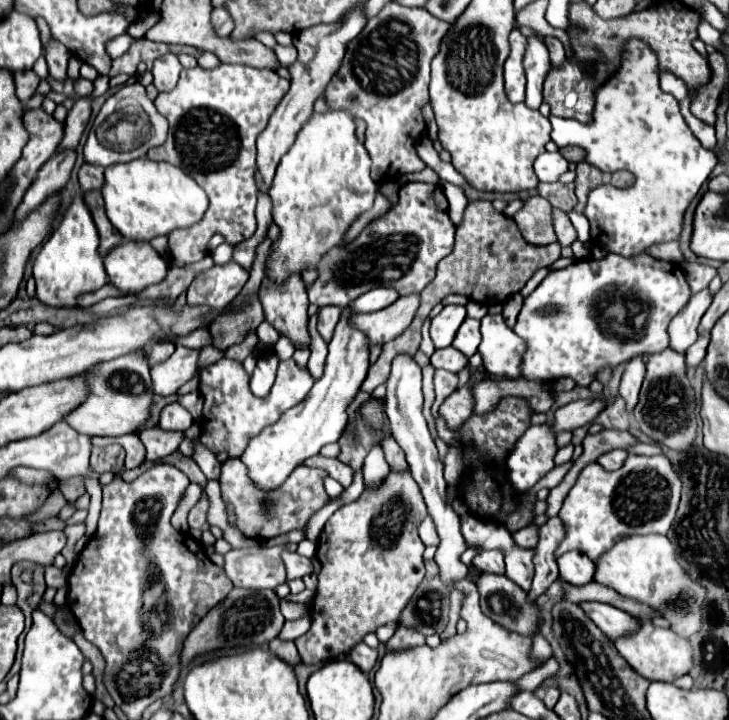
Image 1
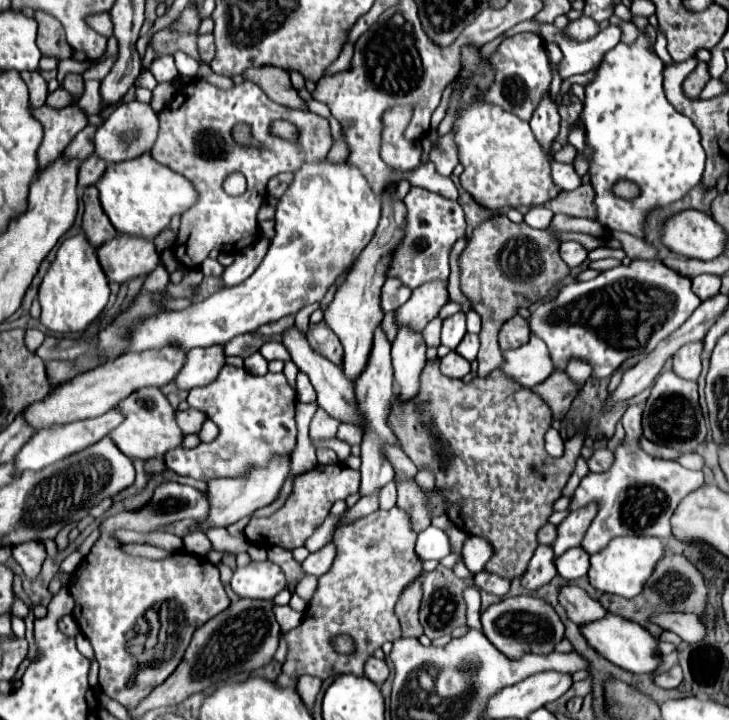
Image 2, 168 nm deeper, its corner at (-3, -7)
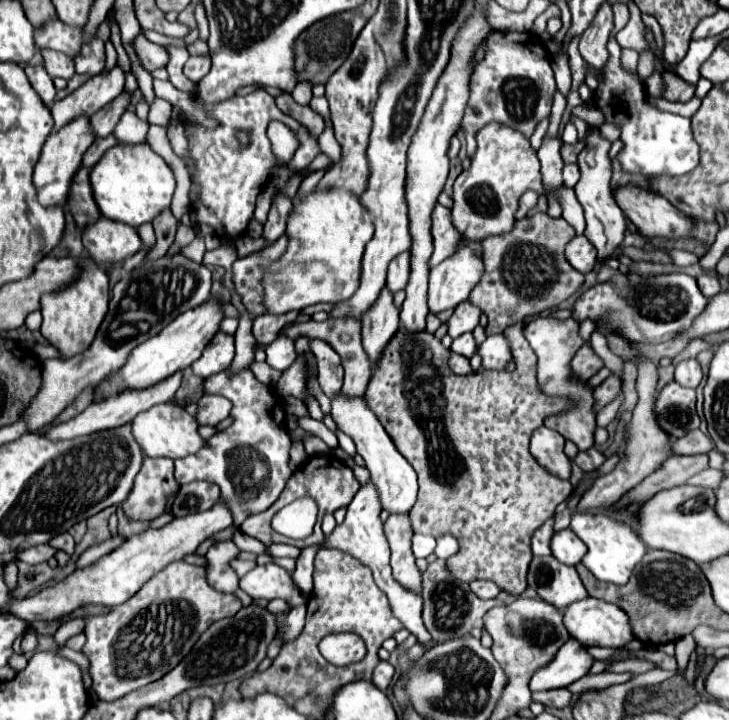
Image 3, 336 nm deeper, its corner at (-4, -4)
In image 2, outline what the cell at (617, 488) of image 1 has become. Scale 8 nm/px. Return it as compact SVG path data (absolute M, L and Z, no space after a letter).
M629 406L621 422L627 436L625 444L615 450L615 466L611 466L611 472L587 474L571 496L571 504L567 508L569 512L575 512L585 508L587 504L597 504L599 512L581 540L583 550L591 556L601 552L613 538L619 536L669 538L671 516L677 510L679 502L703 484L703 472L687 470L675 460L647 456L645 452L639 452L639 448L635 448L635 440L639 440L641 436L641 406Z

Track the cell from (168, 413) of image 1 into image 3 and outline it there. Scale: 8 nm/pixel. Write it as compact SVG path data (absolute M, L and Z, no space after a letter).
M204 393L198 401L196 421L200 425L218 425L222 419L230 415L230 409L232 409L232 403L226 397Z

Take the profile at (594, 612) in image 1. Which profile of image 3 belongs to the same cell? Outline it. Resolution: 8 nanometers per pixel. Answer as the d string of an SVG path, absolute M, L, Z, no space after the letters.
M534 557L530 561L528 585L540 599L562 611L570 603L588 597L576 569L556 561L554 557Z

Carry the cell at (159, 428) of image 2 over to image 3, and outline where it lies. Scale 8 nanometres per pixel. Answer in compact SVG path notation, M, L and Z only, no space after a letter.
M162 403L146 413L138 413L132 419L132 431L136 441L140 441L140 447L144 449L146 457L170 457L170 459L182 459L192 453L198 453L206 441L198 433L198 423L192 415L186 413L184 407Z

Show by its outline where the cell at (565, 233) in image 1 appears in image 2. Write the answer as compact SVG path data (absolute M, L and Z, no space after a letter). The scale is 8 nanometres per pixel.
M565 242L561 244L561 258L567 262L569 268L573 268L587 260L587 250L577 242Z

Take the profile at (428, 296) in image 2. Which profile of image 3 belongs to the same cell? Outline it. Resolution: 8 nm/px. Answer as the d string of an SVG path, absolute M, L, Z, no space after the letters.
M470 247L458 249L440 265L432 267L428 287L430 313L454 309L458 303L466 301L472 287L480 281L482 273L484 263L480 255Z

